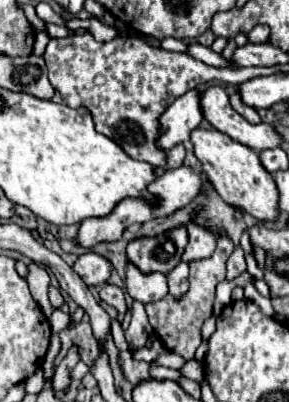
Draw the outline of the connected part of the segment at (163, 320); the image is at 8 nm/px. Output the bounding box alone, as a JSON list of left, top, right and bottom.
[145,232,235,360]

